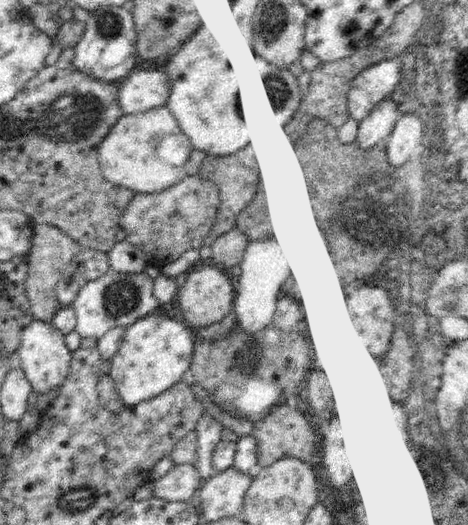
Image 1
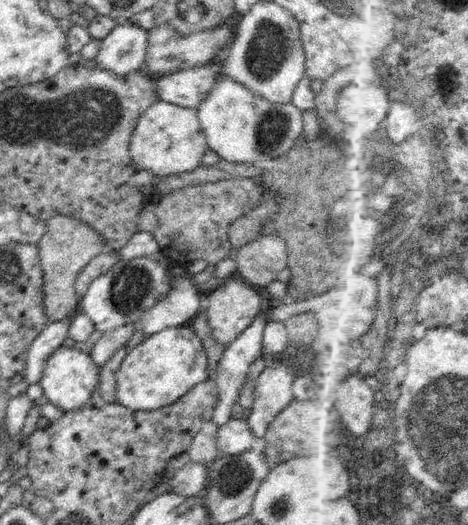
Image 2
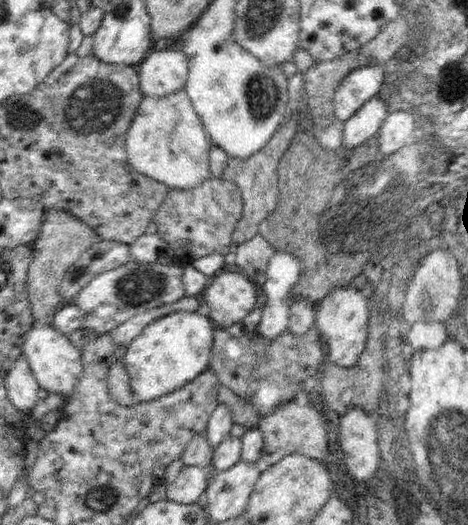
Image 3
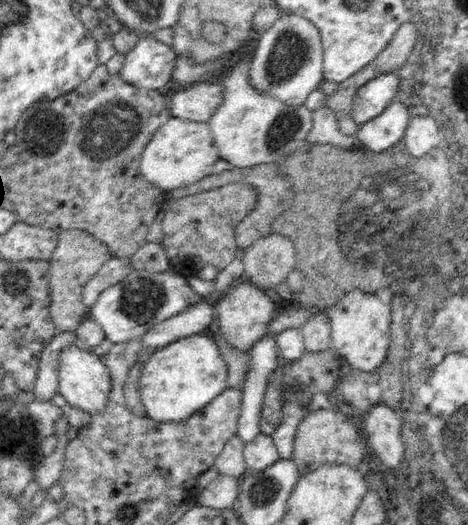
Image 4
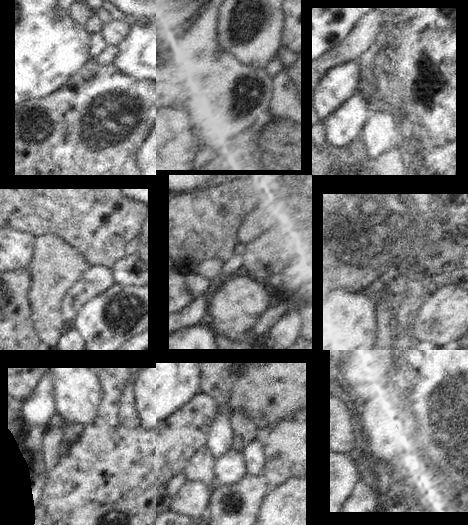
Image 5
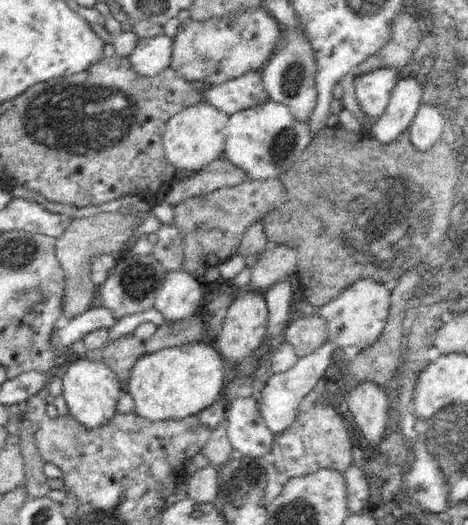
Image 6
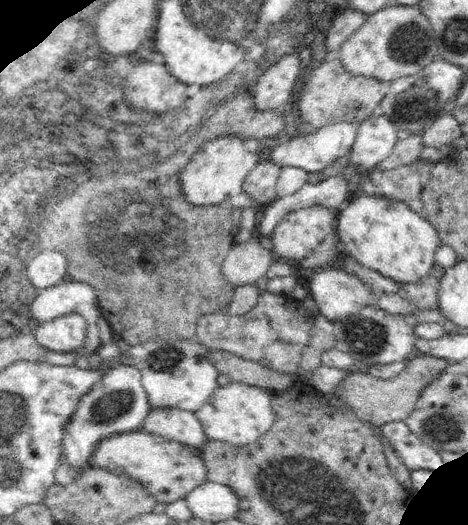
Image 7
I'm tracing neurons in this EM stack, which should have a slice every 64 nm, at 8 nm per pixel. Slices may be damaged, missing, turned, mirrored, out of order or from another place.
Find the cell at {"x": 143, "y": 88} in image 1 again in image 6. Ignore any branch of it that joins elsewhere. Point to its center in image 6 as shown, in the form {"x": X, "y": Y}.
{"x": 248, "y": 91}

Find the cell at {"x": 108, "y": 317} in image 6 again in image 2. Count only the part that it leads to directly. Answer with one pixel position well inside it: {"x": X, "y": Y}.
{"x": 55, "y": 335}

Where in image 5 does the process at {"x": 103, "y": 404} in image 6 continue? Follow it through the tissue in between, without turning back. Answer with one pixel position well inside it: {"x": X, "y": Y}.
{"x": 79, "y": 393}

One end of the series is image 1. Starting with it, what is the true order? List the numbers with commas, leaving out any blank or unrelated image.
1, 3, 5, 4, 2, 7, 6

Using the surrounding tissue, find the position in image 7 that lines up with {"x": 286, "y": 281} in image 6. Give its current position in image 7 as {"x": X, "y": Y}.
{"x": 247, "y": 242}

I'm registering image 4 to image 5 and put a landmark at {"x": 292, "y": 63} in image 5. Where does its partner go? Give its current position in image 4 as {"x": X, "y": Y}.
{"x": 331, "y": 92}

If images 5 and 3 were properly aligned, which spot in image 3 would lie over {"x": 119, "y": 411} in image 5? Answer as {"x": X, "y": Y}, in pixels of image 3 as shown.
{"x": 105, "y": 386}

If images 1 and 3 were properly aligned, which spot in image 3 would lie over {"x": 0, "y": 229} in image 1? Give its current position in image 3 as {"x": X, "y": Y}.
{"x": 15, "y": 217}

